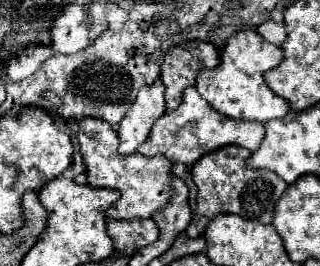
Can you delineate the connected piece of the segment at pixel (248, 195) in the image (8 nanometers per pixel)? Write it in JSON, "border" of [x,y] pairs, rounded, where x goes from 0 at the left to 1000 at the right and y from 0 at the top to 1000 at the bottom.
{"border":[[[706,545],[694,560],[675,560],[650,583],[638,583],[625,605],[606,613],[600,628],[600,673],[619,703],[619,741],[613,741],[613,801],[600,816],[600,838],[581,861],[581,883],[594,898],[613,898],[638,876],[644,846],[694,801],[731,801],[763,823],[794,823],[825,846],[850,838],[856,823],[856,786],[875,748],[875,733],[894,718],[888,673],[875,673],[863,650],[838,635],[781,635],[769,620],[769,598],[781,590],[775,560],[738,553],[738,545]]]}

